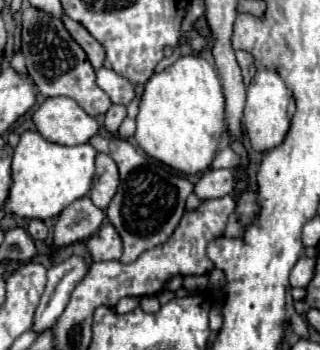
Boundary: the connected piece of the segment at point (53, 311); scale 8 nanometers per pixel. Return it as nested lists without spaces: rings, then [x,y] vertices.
[[[76,255],[48,269],[48,283],[36,309],[36,323],[32,327],[34,331],[42,333],[44,329],[54,327],[64,307],[68,305],[72,287],[76,287],[76,283],[86,275],[86,271],[86,261]]]

